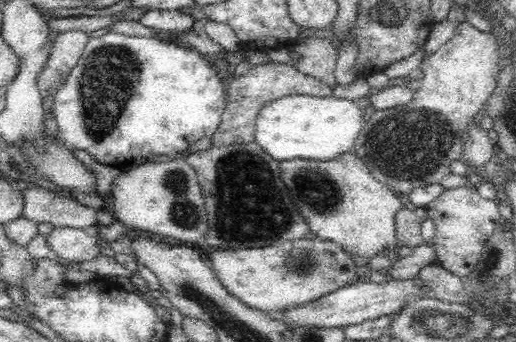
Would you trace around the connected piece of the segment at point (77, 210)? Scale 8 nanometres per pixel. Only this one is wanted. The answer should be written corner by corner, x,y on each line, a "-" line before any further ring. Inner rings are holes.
26,187
20,216
36,223
48,222
54,227
68,227
90,231
96,220
96,212
51,187

